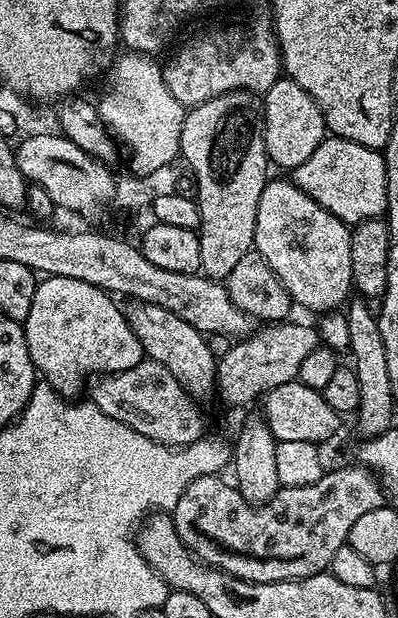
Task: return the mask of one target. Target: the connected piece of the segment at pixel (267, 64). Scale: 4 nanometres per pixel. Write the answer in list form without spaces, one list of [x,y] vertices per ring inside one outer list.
[[[255,19],[248,27],[219,27],[216,31],[207,31],[196,39],[191,39],[168,63],[162,64],[163,80],[183,103],[184,108],[190,109],[209,101],[213,97],[221,97],[230,91],[250,91],[252,93],[266,93],[279,78],[281,78],[281,56],[279,43],[275,39],[275,28],[272,20]]]

